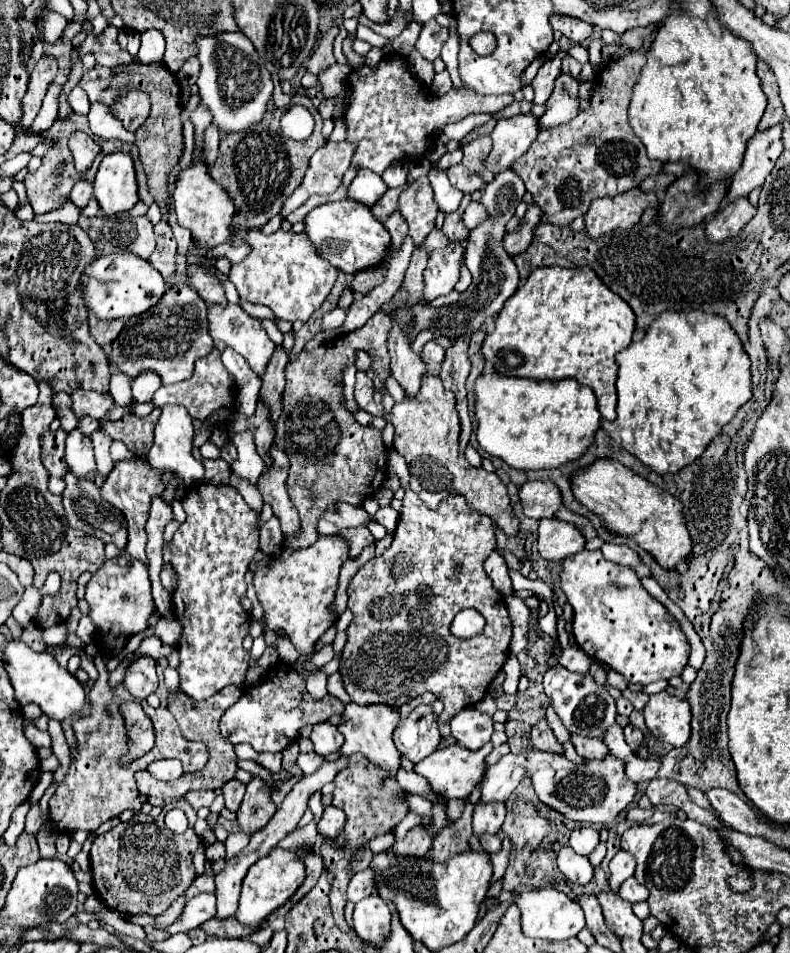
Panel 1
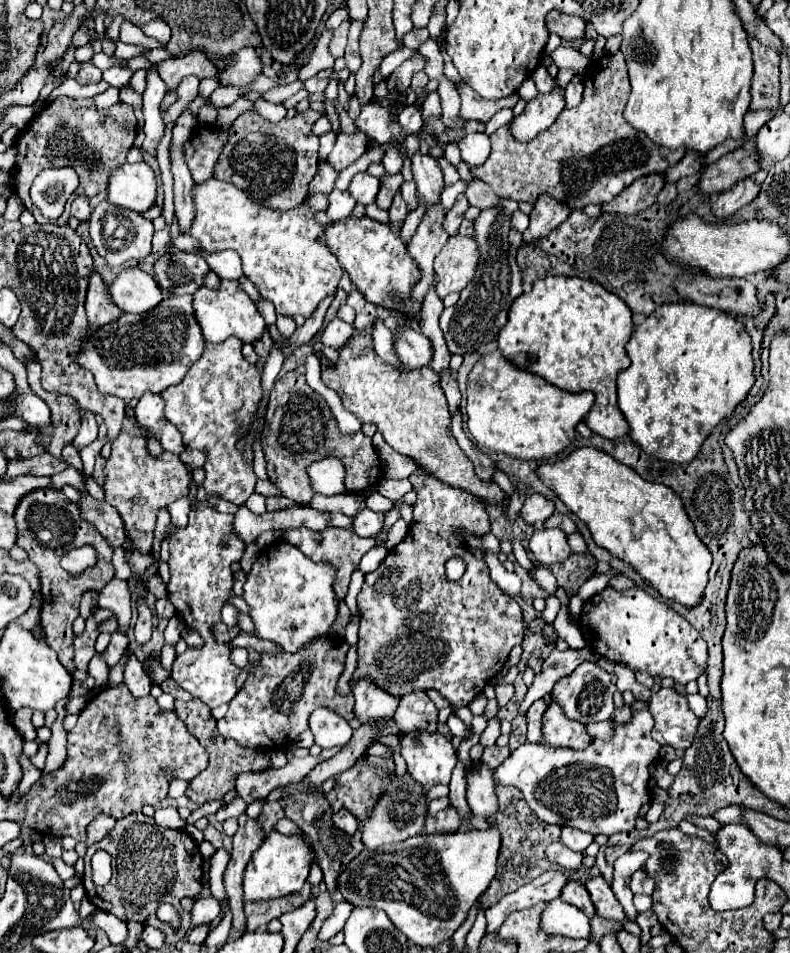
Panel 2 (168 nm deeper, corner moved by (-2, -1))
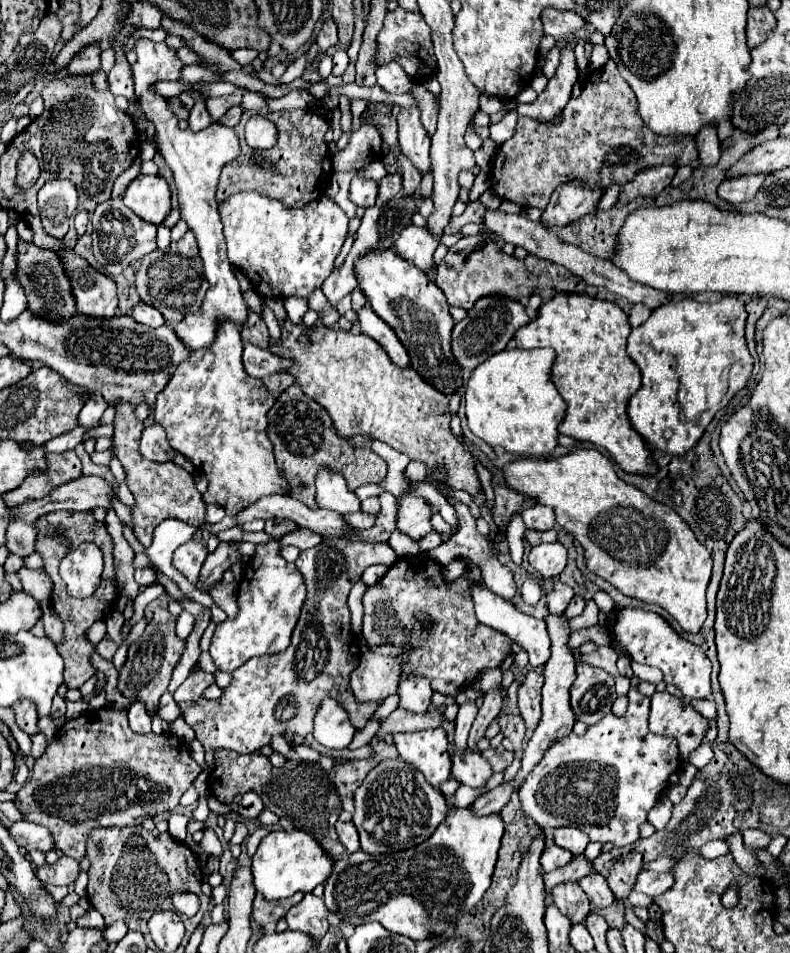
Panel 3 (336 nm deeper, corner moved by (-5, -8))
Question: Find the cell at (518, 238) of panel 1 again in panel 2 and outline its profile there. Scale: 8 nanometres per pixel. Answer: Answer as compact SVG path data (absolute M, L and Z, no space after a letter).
M541 194L535 202L535 208L531 212L531 226L523 232L525 242L533 242L545 234L549 234L553 228L557 228L561 222L565 222L571 214L571 208L561 204L559 200L553 200L549 194Z

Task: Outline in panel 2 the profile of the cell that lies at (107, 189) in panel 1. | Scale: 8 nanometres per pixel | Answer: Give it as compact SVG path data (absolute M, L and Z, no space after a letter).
M123 164L111 172L109 178L109 202L135 210L145 212L155 204L157 198L157 182L153 170L145 164Z

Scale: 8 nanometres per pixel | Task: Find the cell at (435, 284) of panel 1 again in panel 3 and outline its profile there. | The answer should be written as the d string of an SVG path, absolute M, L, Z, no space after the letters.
M488 235L462 237L452 245L436 269L436 285L444 291L450 305L472 309L476 299L484 295L508 295L520 303L528 303L530 293L536 289L536 277L526 271L524 263L512 255L502 253Z

